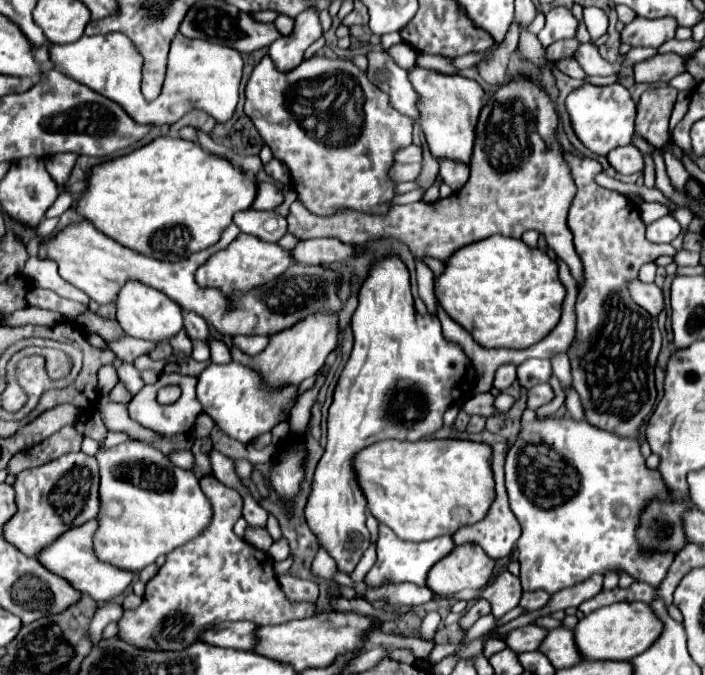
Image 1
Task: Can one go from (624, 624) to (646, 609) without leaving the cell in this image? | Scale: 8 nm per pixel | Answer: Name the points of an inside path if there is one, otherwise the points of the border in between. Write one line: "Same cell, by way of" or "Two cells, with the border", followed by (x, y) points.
Same cell, by way of (644, 617)

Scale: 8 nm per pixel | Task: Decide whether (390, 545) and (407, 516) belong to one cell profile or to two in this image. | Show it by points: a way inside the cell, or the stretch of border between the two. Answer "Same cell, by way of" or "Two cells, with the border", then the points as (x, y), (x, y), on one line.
Two cells, with the border (380, 524), (388, 526), (400, 540), (410, 542), (423, 542), (439, 537), (452, 537)

